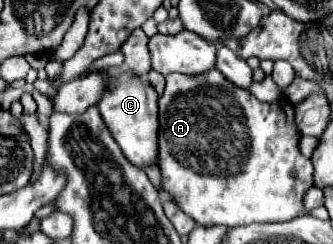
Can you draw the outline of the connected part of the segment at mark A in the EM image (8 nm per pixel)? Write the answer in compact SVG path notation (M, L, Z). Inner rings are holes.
M212 70L204 72L200 76L182 76L182 74L170 74L166 76L166 88L162 96L158 98L158 168L162 172L162 192L170 194L170 198L178 204L182 212L186 212L190 218L196 220L200 226L214 226L222 224L226 228L236 228L236 226L246 226L254 222L286 222L292 220L294 216L302 214L302 198L304 192L314 184L312 180L312 162L310 158L304 158L298 150L300 142L300 132L294 124L294 106L290 100L282 98L278 102L260 102L256 96L250 94L250 90L238 88L230 80L222 76L222 72Z

